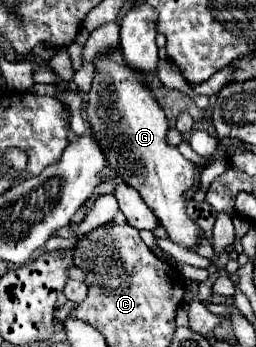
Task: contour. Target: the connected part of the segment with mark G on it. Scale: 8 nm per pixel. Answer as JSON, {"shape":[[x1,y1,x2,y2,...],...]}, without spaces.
{"shape":[[119,49,97,57,95,67,97,75,89,91,87,119,97,139,101,139,101,147,113,169,111,175,123,175,125,183,135,187,145,203,149,203,161,225,167,229,169,239,193,251,199,227,185,213,183,193,193,187,205,167,185,159,177,147,165,143,165,133,169,129,167,117,155,103,151,91,143,85,141,77,135,75,133,69,121,65]]}

